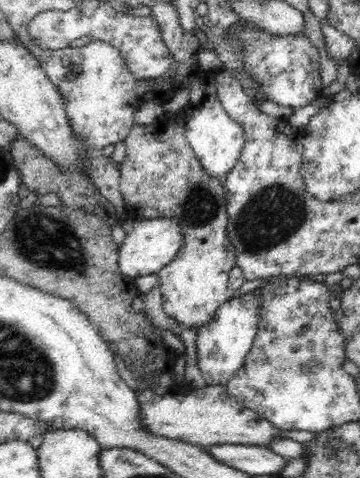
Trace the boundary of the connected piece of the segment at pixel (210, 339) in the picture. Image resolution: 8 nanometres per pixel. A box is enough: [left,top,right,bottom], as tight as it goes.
[197,291,262,385]

